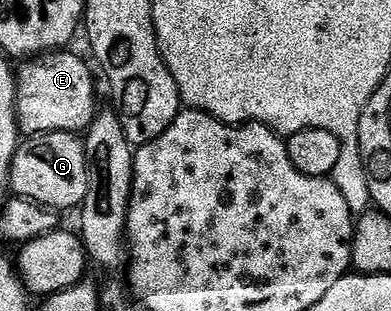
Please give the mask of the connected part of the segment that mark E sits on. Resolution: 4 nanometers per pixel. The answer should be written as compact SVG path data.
M72 51L45 53L23 62L16 74L16 121L24 135L38 133L83 134L98 112L93 66Z

